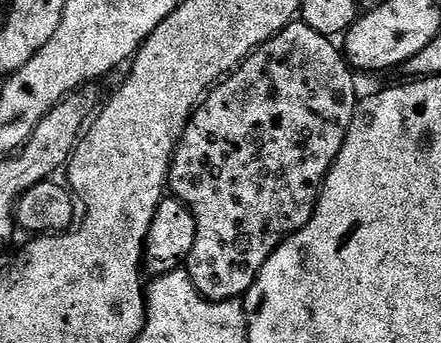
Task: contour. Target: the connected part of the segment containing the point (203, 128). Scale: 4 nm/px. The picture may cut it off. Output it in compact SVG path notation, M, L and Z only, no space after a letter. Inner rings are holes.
M297 19L287 25L276 37L254 50L240 66L229 73L220 84L208 91L207 97L196 106L188 126L184 128L182 139L172 157L172 166L168 172L168 189L171 196L177 197L194 215L196 224L196 238L194 247L186 259L186 268L190 279L197 291L207 297L209 301L231 301L243 298L249 287L255 283L256 277L262 271L266 259L288 237L293 237L316 214L316 202L320 199L320 186L323 185L326 175L332 169L332 164L338 159L338 151L342 151L342 143L346 139L346 131L350 131L350 123L354 119L354 111L358 104L356 97L356 81L354 70L348 64L341 46L333 38L314 31L314 27L304 24Z

